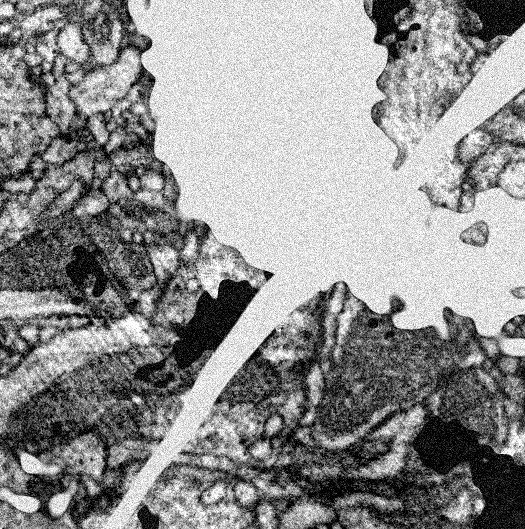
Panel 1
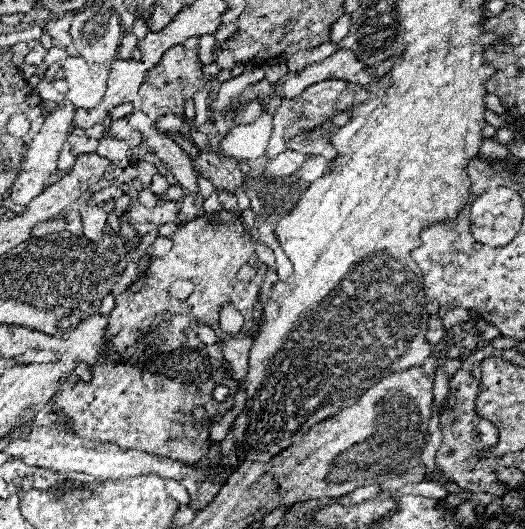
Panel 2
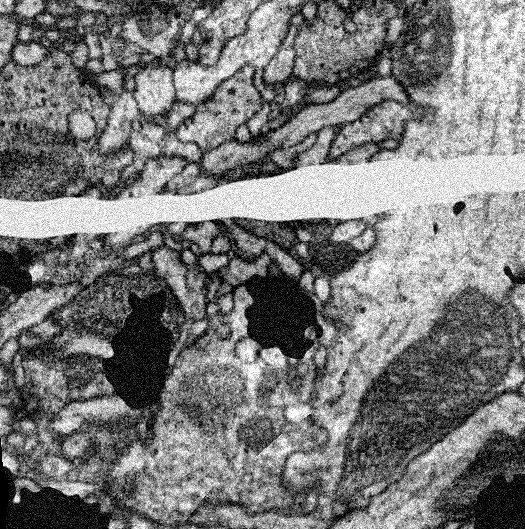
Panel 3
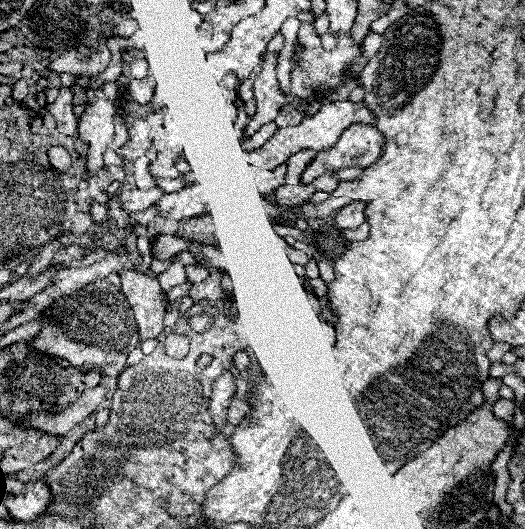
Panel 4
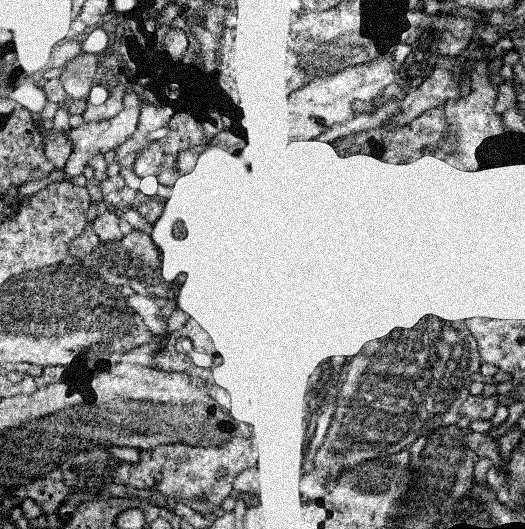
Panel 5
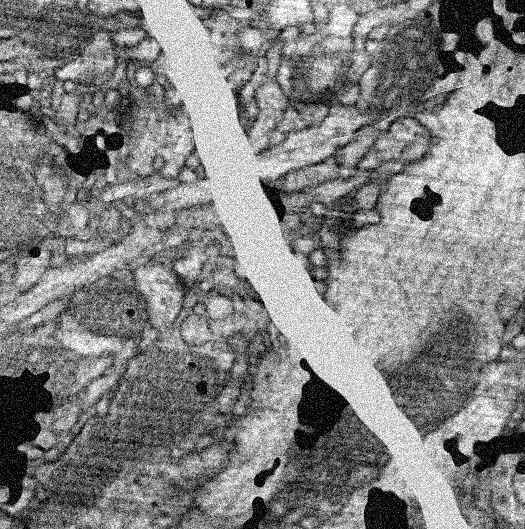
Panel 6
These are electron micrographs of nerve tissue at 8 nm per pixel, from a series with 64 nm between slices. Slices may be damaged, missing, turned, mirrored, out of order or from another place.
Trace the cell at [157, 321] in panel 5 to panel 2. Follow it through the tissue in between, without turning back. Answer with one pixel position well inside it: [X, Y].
[162, 246]

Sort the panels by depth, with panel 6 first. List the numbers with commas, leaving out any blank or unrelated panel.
6, 4, 3, 2, 1, 5

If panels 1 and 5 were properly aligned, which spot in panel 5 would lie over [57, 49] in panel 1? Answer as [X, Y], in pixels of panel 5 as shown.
[64, 90]

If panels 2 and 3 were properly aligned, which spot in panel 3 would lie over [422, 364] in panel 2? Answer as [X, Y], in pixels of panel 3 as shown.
[516, 394]

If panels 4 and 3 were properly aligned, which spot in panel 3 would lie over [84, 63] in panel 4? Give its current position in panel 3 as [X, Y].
[145, 31]

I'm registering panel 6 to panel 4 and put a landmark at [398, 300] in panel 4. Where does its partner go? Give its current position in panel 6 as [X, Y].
[403, 286]

